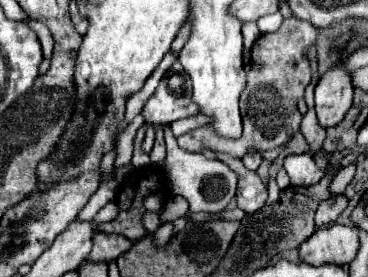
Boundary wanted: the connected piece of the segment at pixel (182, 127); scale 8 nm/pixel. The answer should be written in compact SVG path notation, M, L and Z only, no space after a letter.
M200 116L198 120L196 120L196 118L192 118L192 120L184 118L184 120L178 120L178 122L172 122L172 124L170 124L170 128L172 128L172 134L178 138L178 136L182 136L182 134L190 132L192 128L198 128L200 124L204 124L204 118L202 118L202 116Z

